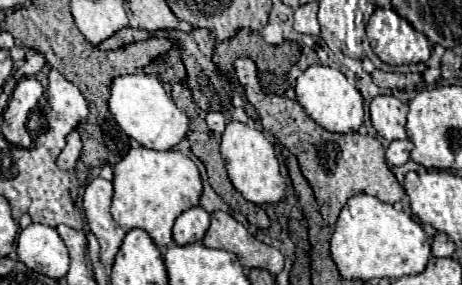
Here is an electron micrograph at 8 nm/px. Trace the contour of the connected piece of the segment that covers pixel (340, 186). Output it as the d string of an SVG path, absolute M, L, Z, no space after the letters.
M248 57L236 59L234 69L240 83L246 89L246 99L254 105L254 109L260 115L262 129L270 133L280 145L288 147L290 153L296 155L302 175L312 185L316 201L320 205L320 213L330 227L334 227L344 203L354 195L368 193L390 205L402 201L402 197L406 195L404 187L390 171L384 159L384 147L376 137L360 133L346 133L346 135L330 133L316 121L312 121L298 101L278 95L264 95L258 81L258 67Z

